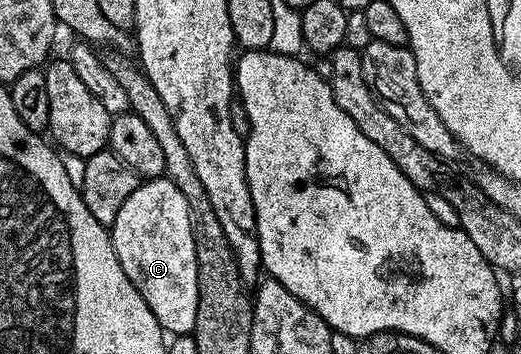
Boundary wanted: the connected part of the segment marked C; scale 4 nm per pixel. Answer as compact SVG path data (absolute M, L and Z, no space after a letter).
M165 176L140 181L133 196L121 204L121 212L117 212L117 220L113 220L109 233L125 276L141 292L141 300L149 304L149 312L157 316L157 324L168 335L190 335L197 324L197 248L193 244L193 228L189 228L189 204L177 184Z

